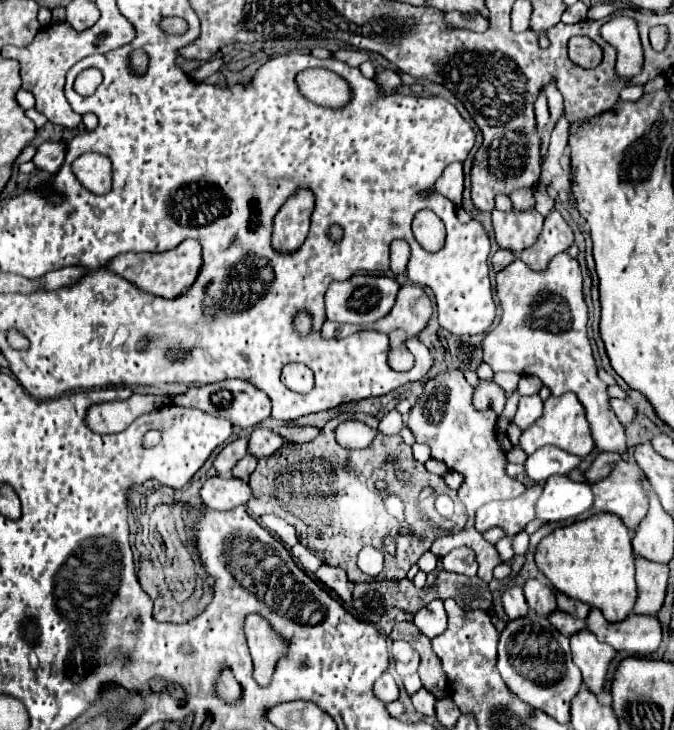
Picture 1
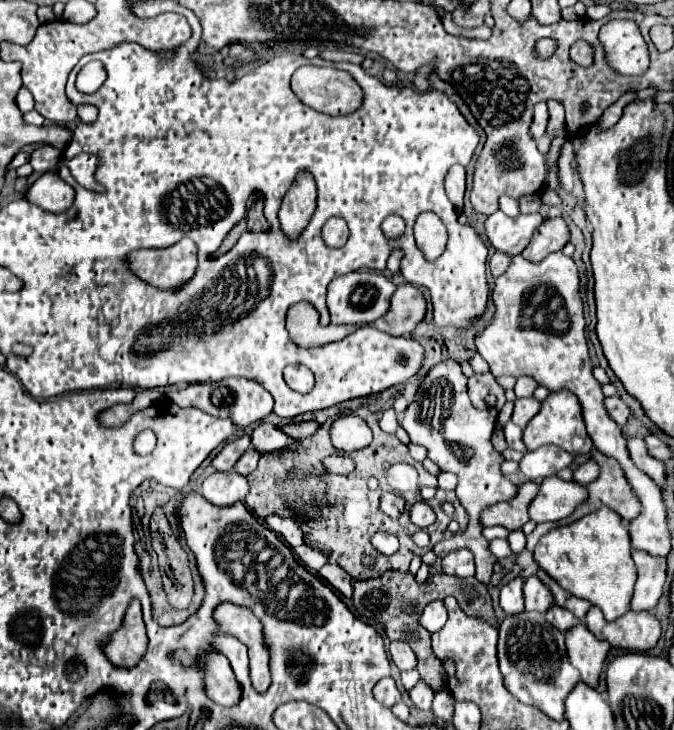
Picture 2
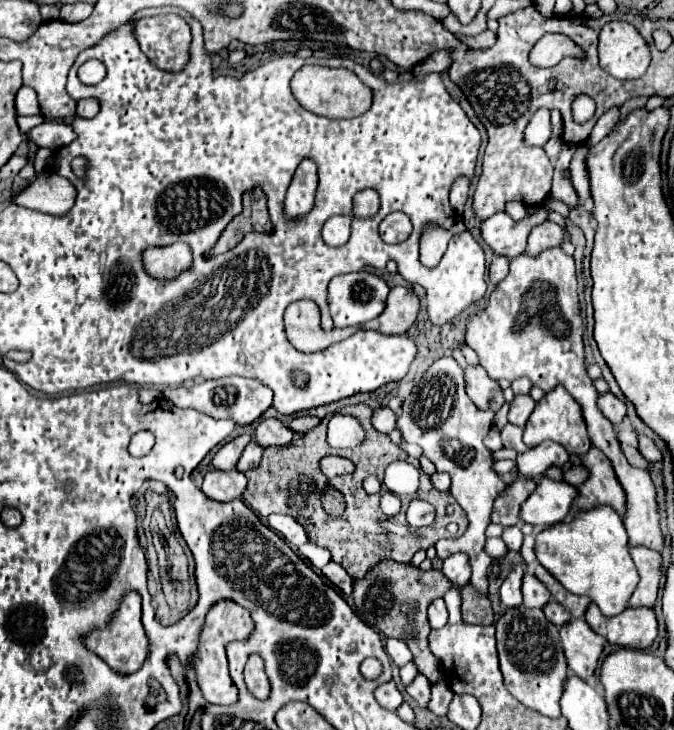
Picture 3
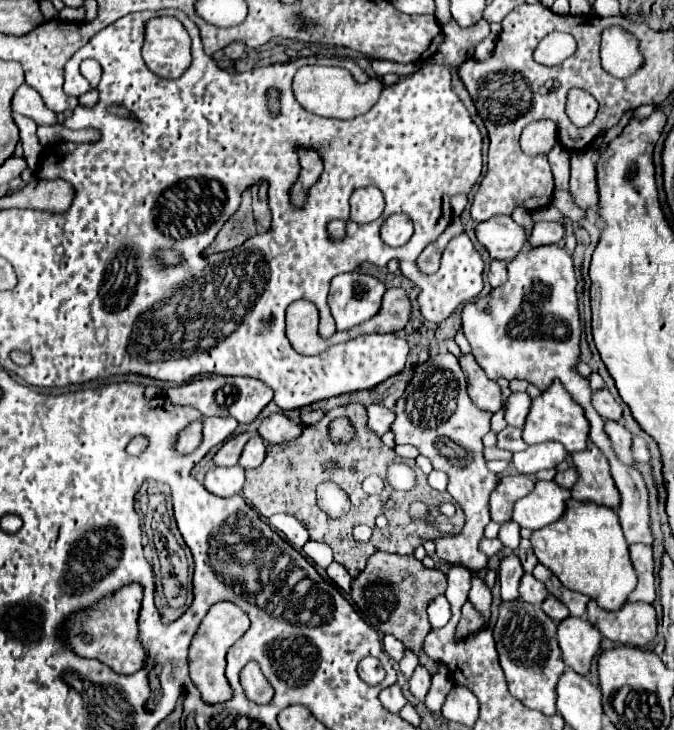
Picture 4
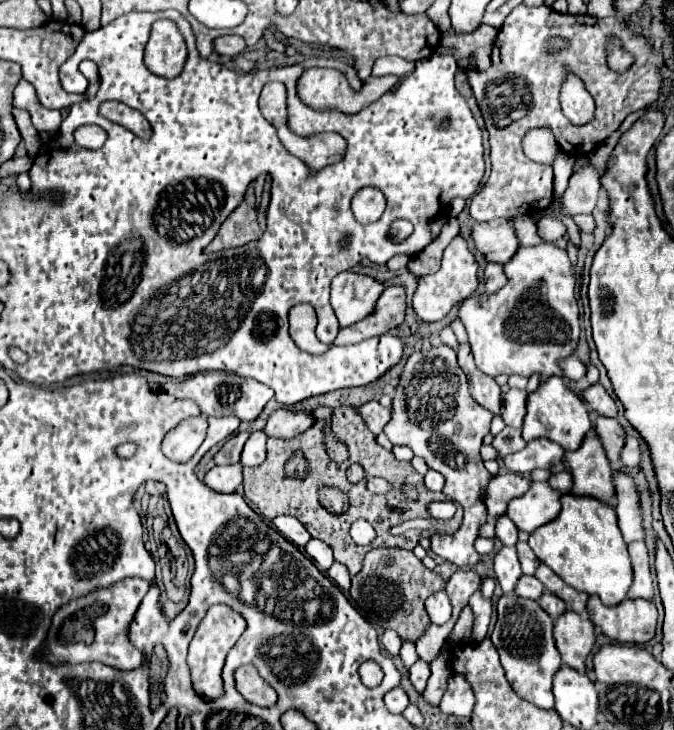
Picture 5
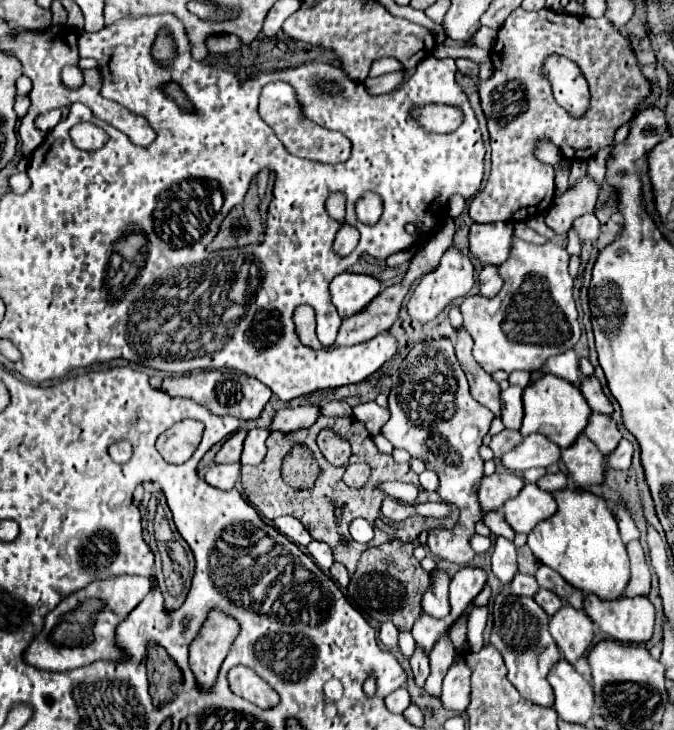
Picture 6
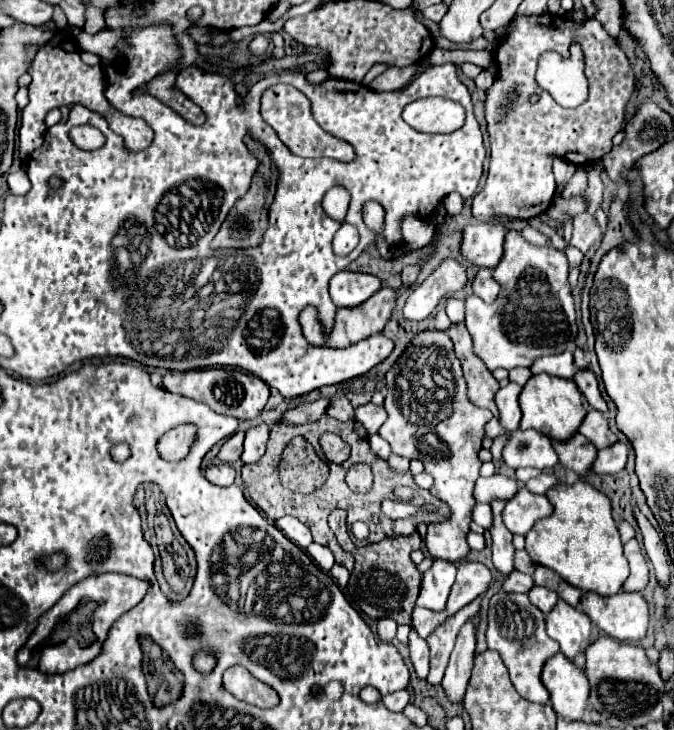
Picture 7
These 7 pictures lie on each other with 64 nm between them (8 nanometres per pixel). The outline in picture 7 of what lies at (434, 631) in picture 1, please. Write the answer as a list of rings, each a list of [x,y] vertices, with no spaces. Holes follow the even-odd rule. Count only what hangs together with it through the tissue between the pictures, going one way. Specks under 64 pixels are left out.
[[[434,560],[432,568],[424,572],[424,584],[420,588],[416,604],[434,612],[442,612],[446,608],[446,600],[454,584],[454,576],[456,576],[456,566],[452,562]]]

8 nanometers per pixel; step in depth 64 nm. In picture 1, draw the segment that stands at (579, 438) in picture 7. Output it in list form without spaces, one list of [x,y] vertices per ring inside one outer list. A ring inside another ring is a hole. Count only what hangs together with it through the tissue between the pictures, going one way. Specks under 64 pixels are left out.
[[[624,460],[618,462],[608,478],[592,484],[596,502],[594,502],[594,508],[590,514],[600,514],[600,512],[616,514],[634,532],[638,528],[638,524],[644,520],[644,516],[648,514],[648,494],[642,488],[642,478],[644,478],[644,472],[640,470],[640,466],[636,462],[624,462]]]

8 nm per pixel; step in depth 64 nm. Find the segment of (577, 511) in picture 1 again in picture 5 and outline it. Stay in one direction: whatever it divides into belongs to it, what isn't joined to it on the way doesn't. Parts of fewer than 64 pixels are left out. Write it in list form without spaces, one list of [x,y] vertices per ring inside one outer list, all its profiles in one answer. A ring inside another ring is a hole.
[[[532,482],[530,490],[524,496],[520,496],[520,498],[516,498],[516,500],[512,500],[508,504],[508,512],[506,514],[518,526],[518,530],[534,532],[538,526],[548,524],[548,522],[552,522],[558,516],[558,512],[560,512],[560,496],[562,496],[560,490],[554,490],[550,484],[546,484],[546,482]]]

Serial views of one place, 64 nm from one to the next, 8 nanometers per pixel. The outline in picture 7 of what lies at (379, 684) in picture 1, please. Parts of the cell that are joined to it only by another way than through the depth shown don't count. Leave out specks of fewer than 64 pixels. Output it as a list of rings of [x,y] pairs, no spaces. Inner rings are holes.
[[[398,690],[398,692],[392,692],[392,694],[384,696],[382,702],[384,702],[384,706],[386,706],[388,710],[392,710],[392,712],[402,712],[402,710],[406,708],[406,704],[410,702],[410,694],[408,694],[408,690]]]

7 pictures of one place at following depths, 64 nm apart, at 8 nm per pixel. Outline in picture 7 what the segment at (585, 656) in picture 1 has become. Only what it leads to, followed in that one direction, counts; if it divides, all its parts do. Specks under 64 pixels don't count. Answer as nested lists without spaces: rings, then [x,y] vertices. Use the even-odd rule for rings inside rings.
[[[560,600],[560,604],[556,604],[550,614],[546,614],[546,620],[548,636],[552,636],[552,640],[560,644],[560,652],[568,660],[574,660],[574,656],[588,646],[592,622],[578,608],[572,608],[570,604],[564,604],[564,600]]]

